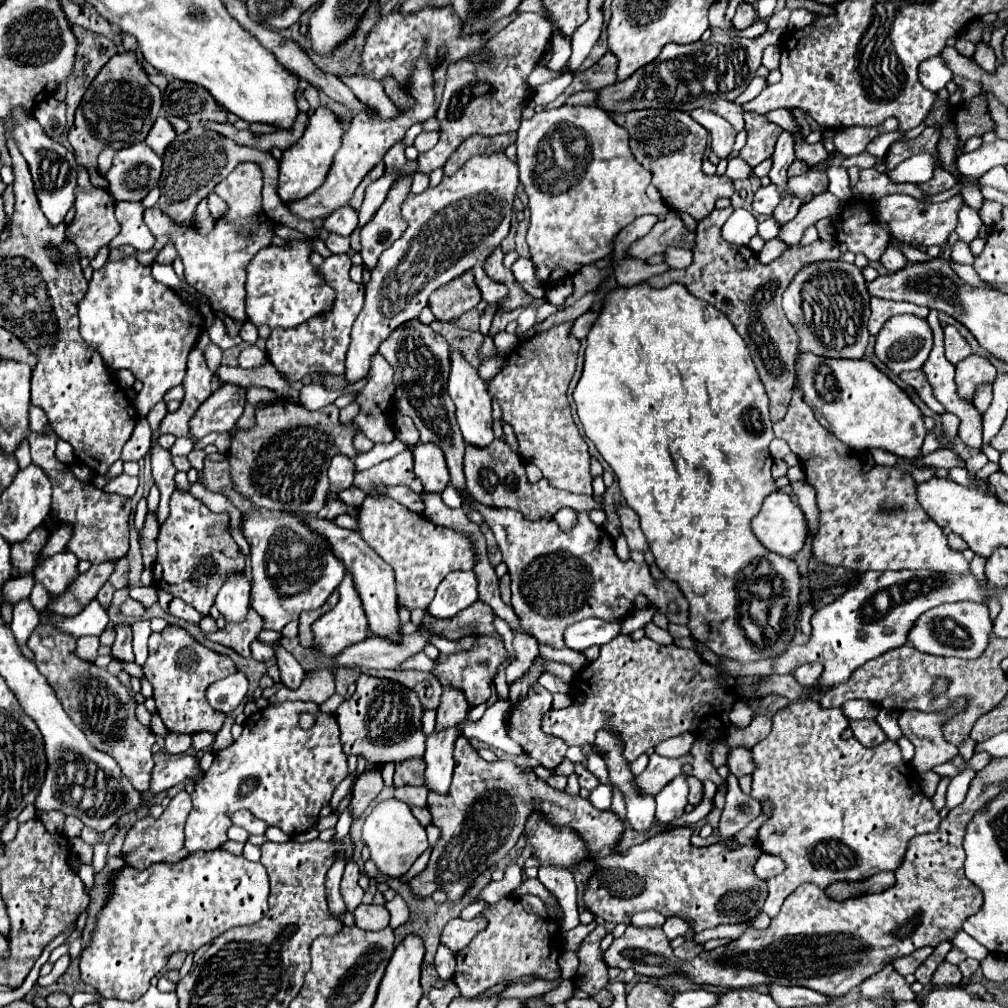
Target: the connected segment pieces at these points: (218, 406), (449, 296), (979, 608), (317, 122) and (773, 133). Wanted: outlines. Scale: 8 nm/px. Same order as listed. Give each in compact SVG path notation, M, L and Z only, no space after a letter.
M236 384L220 386L192 416L192 438L204 438L212 432L228 432L242 416L246 388Z
M472 270L464 272L464 276L458 276L456 280L450 280L444 284L444 288L432 292L428 302L432 314L438 320L456 320L464 312L472 310L480 302L480 290L474 284Z
M954 602L954 604L940 604L922 614L916 620L912 630L908 632L908 642L926 654L938 656L956 656L956 658L976 658L988 646L992 630L992 620L988 616L986 604L976 602Z
M324 106L316 108L308 120L308 126L302 138L294 146L282 152L280 184L278 184L278 196L282 198L282 202L304 198L324 182L324 176L328 174L328 168L332 164L332 158L342 146L342 136L344 136L344 120L330 108L324 108Z
M746 112L746 146L740 150L740 158L744 158L750 166L758 166L760 162L772 158L774 144L782 132L780 126L762 118L762 114Z

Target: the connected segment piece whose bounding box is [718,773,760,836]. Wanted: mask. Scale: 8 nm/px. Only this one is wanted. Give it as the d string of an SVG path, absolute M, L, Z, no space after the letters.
M729 773L726 782L727 793L724 810L718 822L718 834L734 836L738 830L742 830L748 822L752 822L760 814L760 806L756 800L752 800L748 794L742 792L737 777Z

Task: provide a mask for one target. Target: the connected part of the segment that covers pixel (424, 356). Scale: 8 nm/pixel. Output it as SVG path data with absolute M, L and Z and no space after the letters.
M410 320L396 328L388 340L380 344L380 354L394 368L394 384L396 384L396 404L402 416L410 416L420 432L422 442L434 442L442 448L446 456L446 464L452 476L452 486L466 496L464 490L464 474L462 474L462 456L464 456L464 438L460 436L454 404L444 388L444 380L448 378L448 352L450 346L434 332L430 326L420 320Z

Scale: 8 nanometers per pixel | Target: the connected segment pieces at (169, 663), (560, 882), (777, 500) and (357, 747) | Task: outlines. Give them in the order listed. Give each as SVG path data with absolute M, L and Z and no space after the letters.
M166 626L162 632L152 632L148 650L150 654L144 664L144 676L150 680L154 688L152 698L156 700L156 712L162 718L164 726L170 732L180 734L194 734L202 730L218 734L226 714L214 710L206 702L204 694L212 682L238 672L232 658L208 650L188 630L180 626Z
M540 868L538 880L558 898L558 904L564 910L564 930L576 928L580 924L578 920L578 906L576 906L576 882L570 870L562 868Z
M776 490L764 498L760 512L750 522L754 536L768 548L786 558L794 558L806 540L806 520L790 494Z
M362 674L356 682L356 692L336 710L340 724L340 740L346 754L362 754L370 762L400 764L400 756L416 756L416 740L426 742L422 730L422 704L418 694L392 680Z

